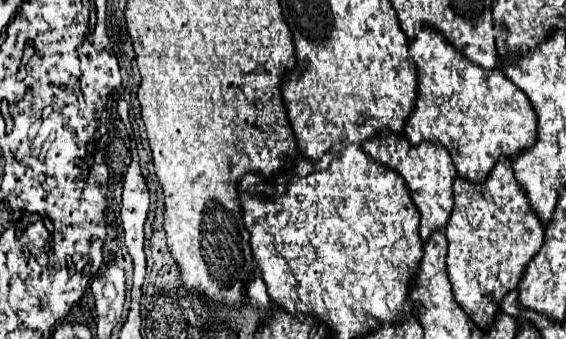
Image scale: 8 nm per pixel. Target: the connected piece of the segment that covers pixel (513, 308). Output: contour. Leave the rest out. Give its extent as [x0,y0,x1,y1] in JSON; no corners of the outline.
[500,291,518,317]

